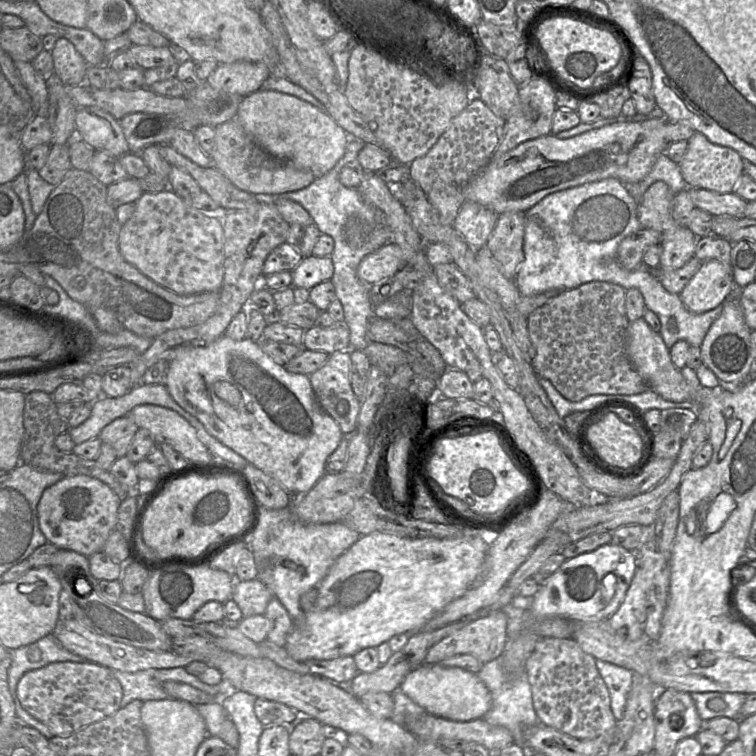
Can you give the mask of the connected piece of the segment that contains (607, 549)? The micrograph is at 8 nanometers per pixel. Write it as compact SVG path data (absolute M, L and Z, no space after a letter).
M611 543L567 559L548 583L540 586L530 611L536 618L561 617L576 623L608 620L623 602L636 568L635 552Z

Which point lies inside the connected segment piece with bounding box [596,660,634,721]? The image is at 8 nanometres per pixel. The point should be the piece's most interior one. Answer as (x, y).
(619, 680)

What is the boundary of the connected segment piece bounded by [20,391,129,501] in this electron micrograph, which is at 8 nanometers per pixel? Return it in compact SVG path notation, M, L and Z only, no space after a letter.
M34 391L25 395L23 412L24 438L20 451L21 463L40 471L61 473L64 476L86 475L96 478L107 484L121 501L126 499L129 496L129 490L109 470L102 469L95 459L85 459L72 451L61 451L55 446L56 437L67 432L70 428L67 420L58 414L56 405L53 396L42 391Z

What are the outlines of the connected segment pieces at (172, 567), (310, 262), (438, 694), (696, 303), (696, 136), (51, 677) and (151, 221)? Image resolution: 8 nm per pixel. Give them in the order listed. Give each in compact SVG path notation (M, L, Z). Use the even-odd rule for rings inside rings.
M212 561L199 564L178 562L155 567L144 583L142 596L145 613L156 621L168 618L192 619L194 613L205 603L225 603L233 593L233 577L225 571L210 567Z
M310 255L292 270L292 286L302 292L308 292L314 286L331 280L334 265L330 256Z
M422 664L404 678L398 690L427 713L453 721L483 718L492 706L491 693L477 674L457 667Z
M711 259L703 261L679 296L689 311L701 314L719 306L733 290L731 265Z
M696 131L688 141L688 148L679 163L682 176L689 188L701 188L718 193L734 192L744 173L744 161L738 152L730 147L720 146Z
M54 662L26 672L17 685L21 706L45 724L54 736L69 736L84 727L114 715L120 708L123 691L112 670L94 662Z
M169 188L157 193L144 192L135 203L136 208L130 219L121 226L118 238L118 248L123 258L152 281L178 295L219 291L224 279L222 219L190 207Z

